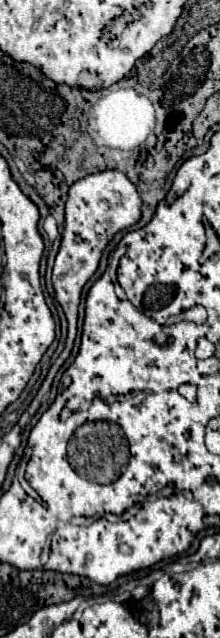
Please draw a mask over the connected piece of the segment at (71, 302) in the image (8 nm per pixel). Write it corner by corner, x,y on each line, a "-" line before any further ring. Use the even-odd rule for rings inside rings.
101,171
79,179
69,189
69,199
65,203
65,229
61,247
53,265
53,287
55,297
61,303
67,323
69,337
66,338
65,348
54,363
65,363
69,358
77,333
77,313
81,291
89,277
97,271
103,249
107,243
123,229
131,227
141,219
141,197
135,185
121,171

